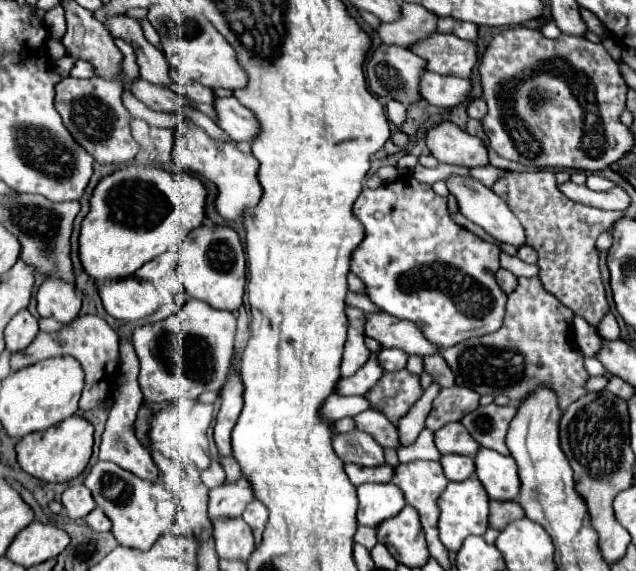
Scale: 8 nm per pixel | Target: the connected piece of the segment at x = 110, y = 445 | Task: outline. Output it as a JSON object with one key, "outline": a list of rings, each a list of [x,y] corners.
{"outline":[[[130,341],[120,343],[120,357],[122,357],[122,365],[120,365],[120,373],[118,373],[118,387],[114,387],[114,393],[112,393],[114,405],[108,411],[108,421],[106,421],[106,429],[104,429],[102,443],[100,443],[100,459],[112,461],[112,463],[120,465],[122,469],[126,469],[142,479],[158,481],[158,467],[154,465],[146,447],[142,447],[142,443],[134,435],[136,413],[138,413],[138,407],[140,407],[144,397],[142,397],[142,391],[138,387],[138,359],[134,355],[134,347]]]}

